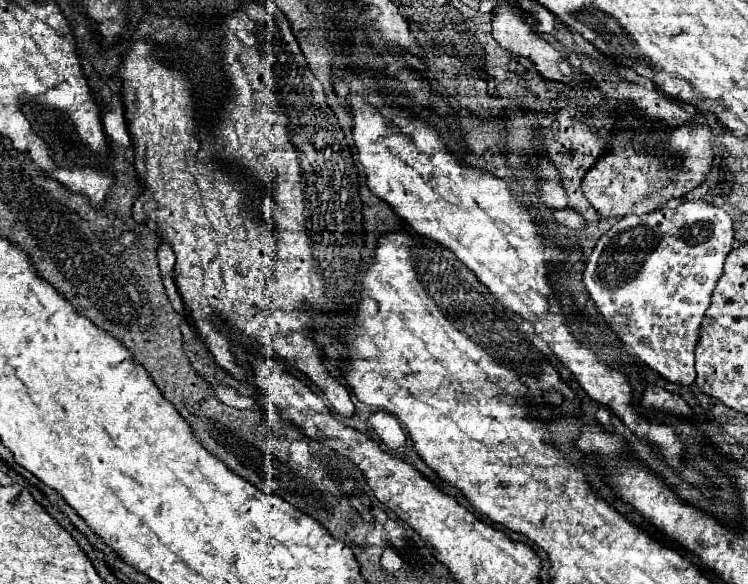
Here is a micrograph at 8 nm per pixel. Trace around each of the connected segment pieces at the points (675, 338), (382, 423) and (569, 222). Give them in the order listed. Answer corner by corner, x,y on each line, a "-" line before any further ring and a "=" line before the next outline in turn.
698,199
678,207
662,207
642,217
622,217
622,221
624,231
602,235
592,249
584,269
584,285
610,329
626,343
642,365
658,371
658,375
670,383
692,385
696,379
694,345
698,341
698,327
708,309
714,281
722,275
722,265
732,251
732,219
722,207
=
377,411
371,415
367,422
371,425
374,433
388,445
388,449
398,449
404,445
406,435
400,427
400,423
386,411
=
556,209
552,211
552,219
562,225
562,227
568,227
568,229
576,229
576,227
586,227
586,221
584,217
574,211
574,209

